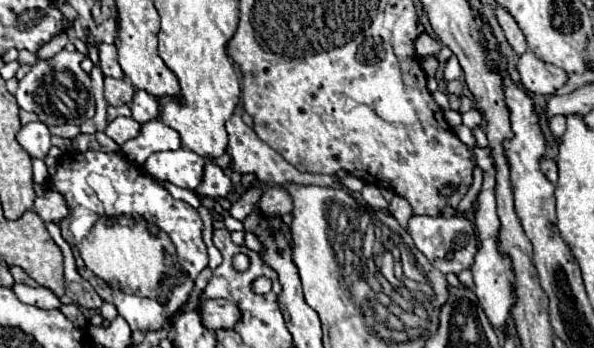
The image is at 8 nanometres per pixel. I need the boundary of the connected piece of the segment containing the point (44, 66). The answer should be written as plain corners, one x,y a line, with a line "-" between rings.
66,49
54,55
54,59
38,61
32,65
32,71
20,79
20,87
16,91
18,105
24,111
34,111
38,119
46,125
82,125
86,119
94,117
94,91
90,77
82,71
80,61
84,59
82,53
74,51
68,53

